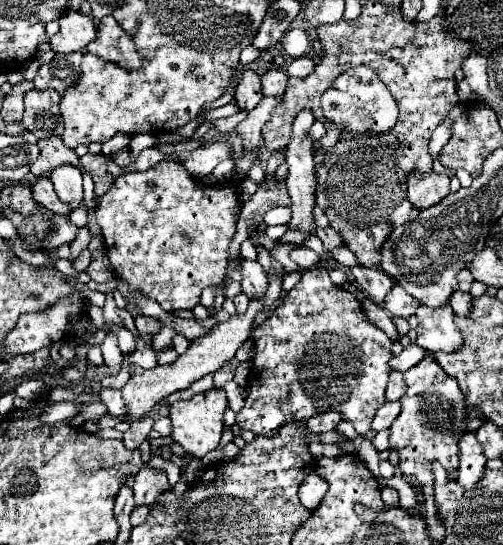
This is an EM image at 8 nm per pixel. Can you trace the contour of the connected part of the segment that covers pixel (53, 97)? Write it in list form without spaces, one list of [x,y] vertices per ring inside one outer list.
[[[29,90],[21,124],[37,138],[59,136],[63,132],[59,100],[61,96],[55,90]]]

